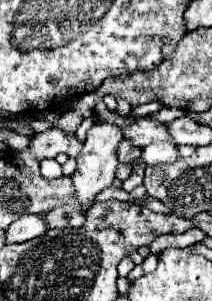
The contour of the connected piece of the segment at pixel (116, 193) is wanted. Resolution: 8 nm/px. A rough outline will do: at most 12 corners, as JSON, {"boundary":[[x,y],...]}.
{"boundary":[[114,185],[104,189],[96,201],[118,199],[142,205],[142,199],[136,199],[126,193],[122,187]]}

